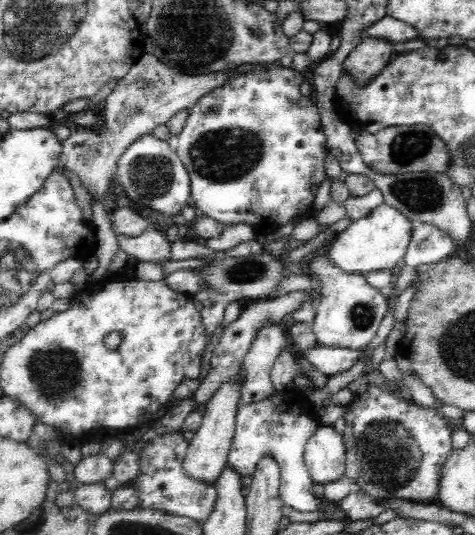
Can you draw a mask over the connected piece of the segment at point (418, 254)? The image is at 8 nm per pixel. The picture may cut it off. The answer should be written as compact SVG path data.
M412 222L410 241L403 259L403 266L416 268L453 257L454 240L434 224Z

